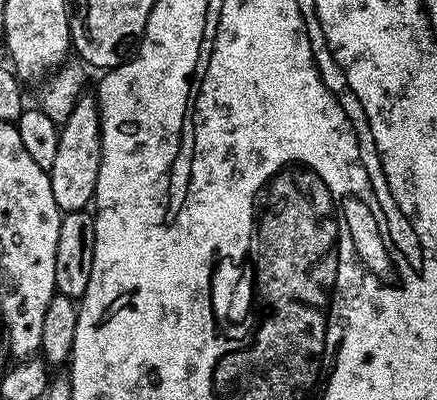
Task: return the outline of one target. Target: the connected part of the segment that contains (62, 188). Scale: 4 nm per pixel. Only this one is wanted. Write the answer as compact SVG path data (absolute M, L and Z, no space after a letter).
M85 95L74 103L74 111L59 126L58 152L54 158L54 167L48 170L50 191L54 191L54 203L58 203L61 214L79 213L93 204L98 183L98 167L102 167L102 139L100 138L100 108L96 106L96 98Z

